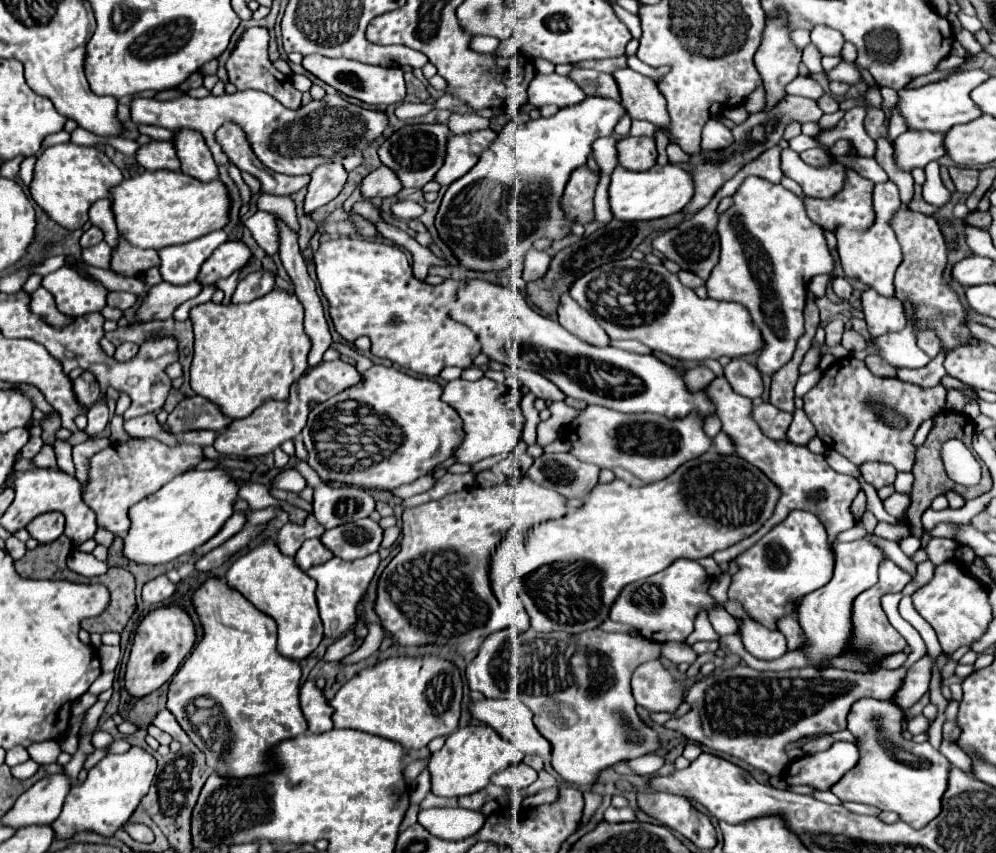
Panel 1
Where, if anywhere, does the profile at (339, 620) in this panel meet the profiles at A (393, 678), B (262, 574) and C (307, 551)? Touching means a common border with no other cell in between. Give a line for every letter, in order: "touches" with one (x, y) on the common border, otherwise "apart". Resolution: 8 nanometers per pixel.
A: apart
B: touches (316, 601)
C: touches (320, 563)

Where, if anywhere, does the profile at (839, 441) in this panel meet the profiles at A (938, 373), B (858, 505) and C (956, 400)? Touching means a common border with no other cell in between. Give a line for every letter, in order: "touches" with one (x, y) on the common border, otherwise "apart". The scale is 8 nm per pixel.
A: touches (916, 385)
B: apart
C: touches (946, 401)

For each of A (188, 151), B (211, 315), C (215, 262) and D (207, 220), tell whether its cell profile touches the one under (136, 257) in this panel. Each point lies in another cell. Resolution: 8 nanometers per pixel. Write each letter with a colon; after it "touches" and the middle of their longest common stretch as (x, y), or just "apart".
A: apart
B: apart
C: apart
D: touches (137, 247)

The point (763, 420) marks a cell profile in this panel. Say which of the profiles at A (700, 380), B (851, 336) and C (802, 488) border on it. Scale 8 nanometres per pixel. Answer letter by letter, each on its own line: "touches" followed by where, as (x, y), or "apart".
A: apart
B: apart
C: touches (760, 427)

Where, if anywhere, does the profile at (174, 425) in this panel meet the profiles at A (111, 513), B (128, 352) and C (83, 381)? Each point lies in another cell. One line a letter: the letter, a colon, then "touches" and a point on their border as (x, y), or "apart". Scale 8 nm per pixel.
A: touches (199, 430)
B: apart
C: apart

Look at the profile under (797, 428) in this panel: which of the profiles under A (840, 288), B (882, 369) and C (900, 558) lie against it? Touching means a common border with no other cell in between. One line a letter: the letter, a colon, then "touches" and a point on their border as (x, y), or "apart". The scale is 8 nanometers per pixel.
A: apart
B: apart
C: apart

